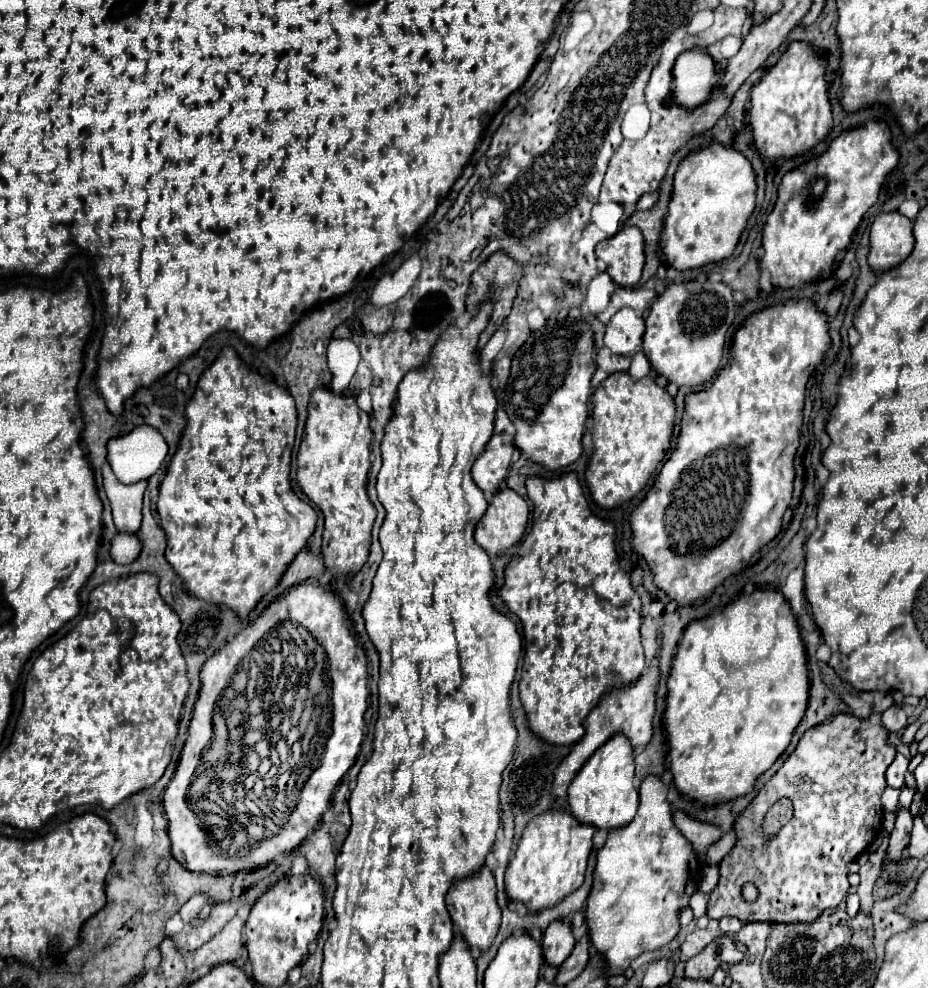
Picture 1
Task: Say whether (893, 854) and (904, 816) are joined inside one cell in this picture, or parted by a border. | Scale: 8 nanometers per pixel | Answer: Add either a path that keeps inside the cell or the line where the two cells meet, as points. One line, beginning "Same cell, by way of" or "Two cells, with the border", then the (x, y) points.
Same cell, by way of (900, 835)

